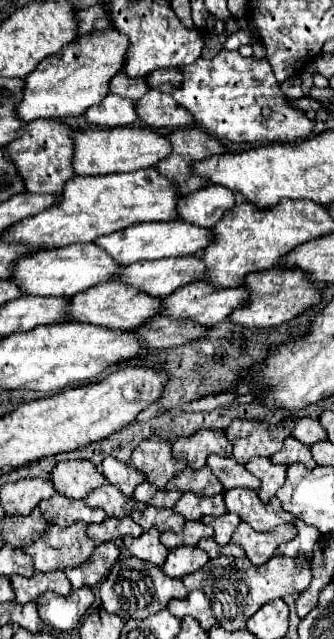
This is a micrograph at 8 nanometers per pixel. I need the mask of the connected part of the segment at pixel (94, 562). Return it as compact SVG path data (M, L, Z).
M100 543L96 545L94 553L82 567L76 569L64 569L68 581L72 583L72 589L80 587L96 587L112 569L112 565L118 559L118 545L116 543Z

